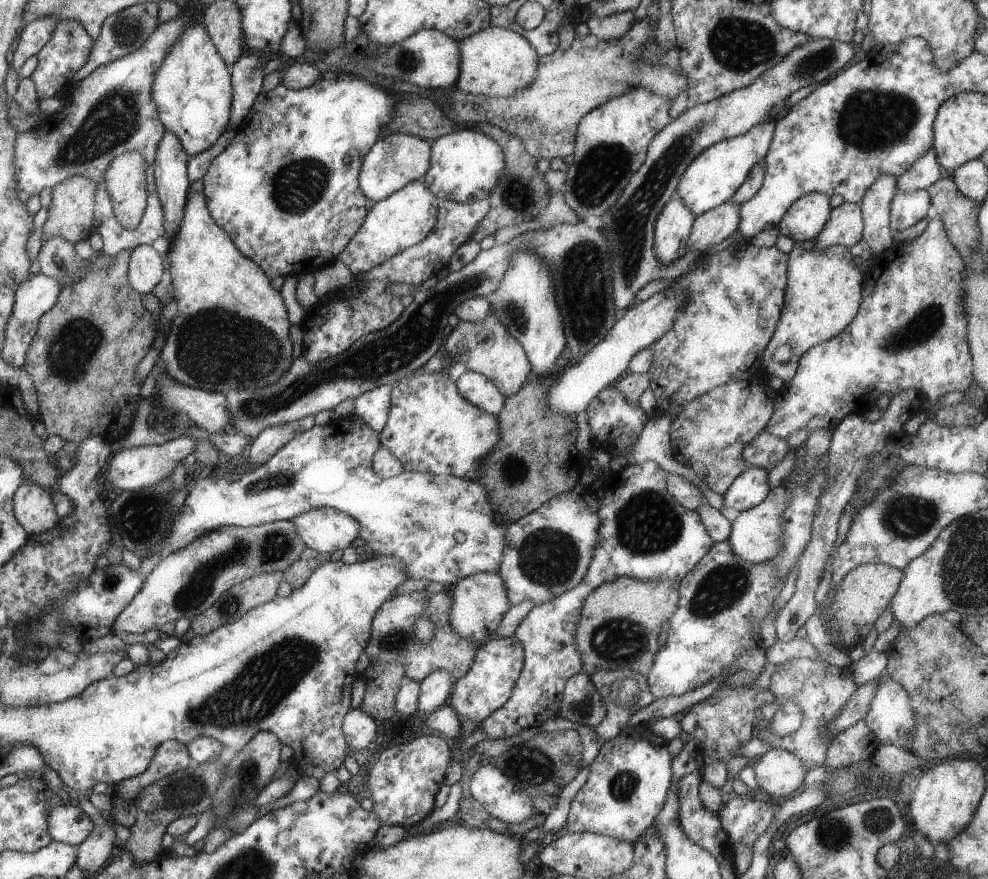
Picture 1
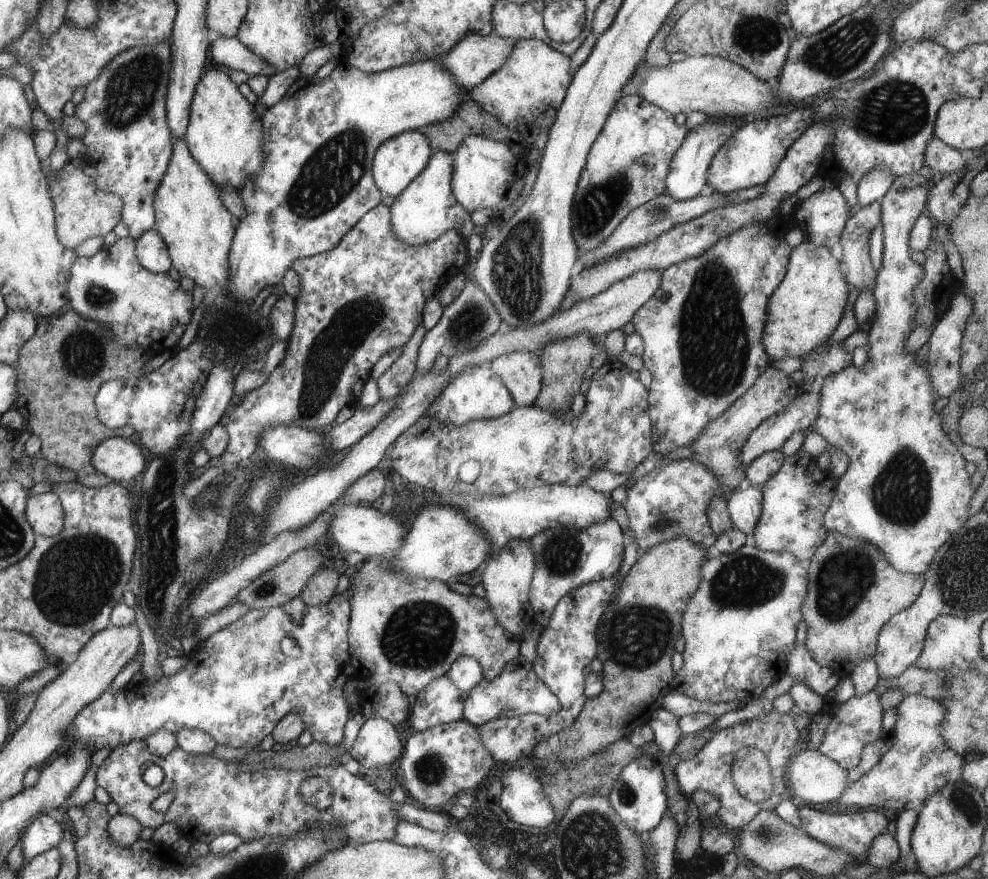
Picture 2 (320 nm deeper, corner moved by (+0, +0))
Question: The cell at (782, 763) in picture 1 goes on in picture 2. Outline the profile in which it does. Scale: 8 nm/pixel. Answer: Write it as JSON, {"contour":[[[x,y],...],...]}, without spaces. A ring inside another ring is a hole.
{"contour":[[[804,747],[798,754],[791,756],[786,778],[797,803],[828,804],[838,801],[847,786],[852,784],[847,771],[838,762],[821,752]]]}

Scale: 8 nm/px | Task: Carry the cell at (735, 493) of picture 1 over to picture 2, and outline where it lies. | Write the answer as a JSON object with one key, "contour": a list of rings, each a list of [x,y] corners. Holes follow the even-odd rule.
{"contour":[[[745,484],[731,491],[726,500],[734,528],[750,539],[762,514],[762,499],[760,487]]]}

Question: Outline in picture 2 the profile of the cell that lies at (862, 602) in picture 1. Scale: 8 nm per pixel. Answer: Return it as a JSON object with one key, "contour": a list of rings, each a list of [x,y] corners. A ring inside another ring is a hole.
{"contour":[[[827,531],[824,542],[816,548],[806,569],[807,595],[801,606],[807,626],[805,647],[819,665],[831,669],[834,677],[840,680],[850,677],[858,663],[873,658],[881,628],[918,598],[925,583],[924,575],[896,570],[877,546],[834,531]]]}

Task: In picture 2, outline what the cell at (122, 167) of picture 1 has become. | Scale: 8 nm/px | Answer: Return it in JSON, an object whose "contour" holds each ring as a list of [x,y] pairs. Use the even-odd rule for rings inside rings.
{"contour":[[[64,163],[51,180],[51,198],[56,205],[56,230],[59,241],[68,249],[75,249],[88,238],[112,232],[122,218],[123,202],[114,193],[104,192],[90,176],[82,172],[81,164]]]}

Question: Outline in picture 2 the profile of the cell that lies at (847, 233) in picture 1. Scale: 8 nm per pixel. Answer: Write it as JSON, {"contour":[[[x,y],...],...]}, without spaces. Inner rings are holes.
{"contour":[[[884,167],[867,172],[857,183],[857,207],[865,207],[874,201],[880,201],[890,190],[896,177]]]}

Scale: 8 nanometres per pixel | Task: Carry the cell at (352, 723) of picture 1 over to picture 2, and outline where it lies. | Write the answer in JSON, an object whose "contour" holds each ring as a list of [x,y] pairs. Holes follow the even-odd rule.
{"contour":[[[372,716],[365,720],[359,730],[349,758],[364,768],[382,768],[399,760],[403,750],[404,745],[395,724],[382,717]]]}

